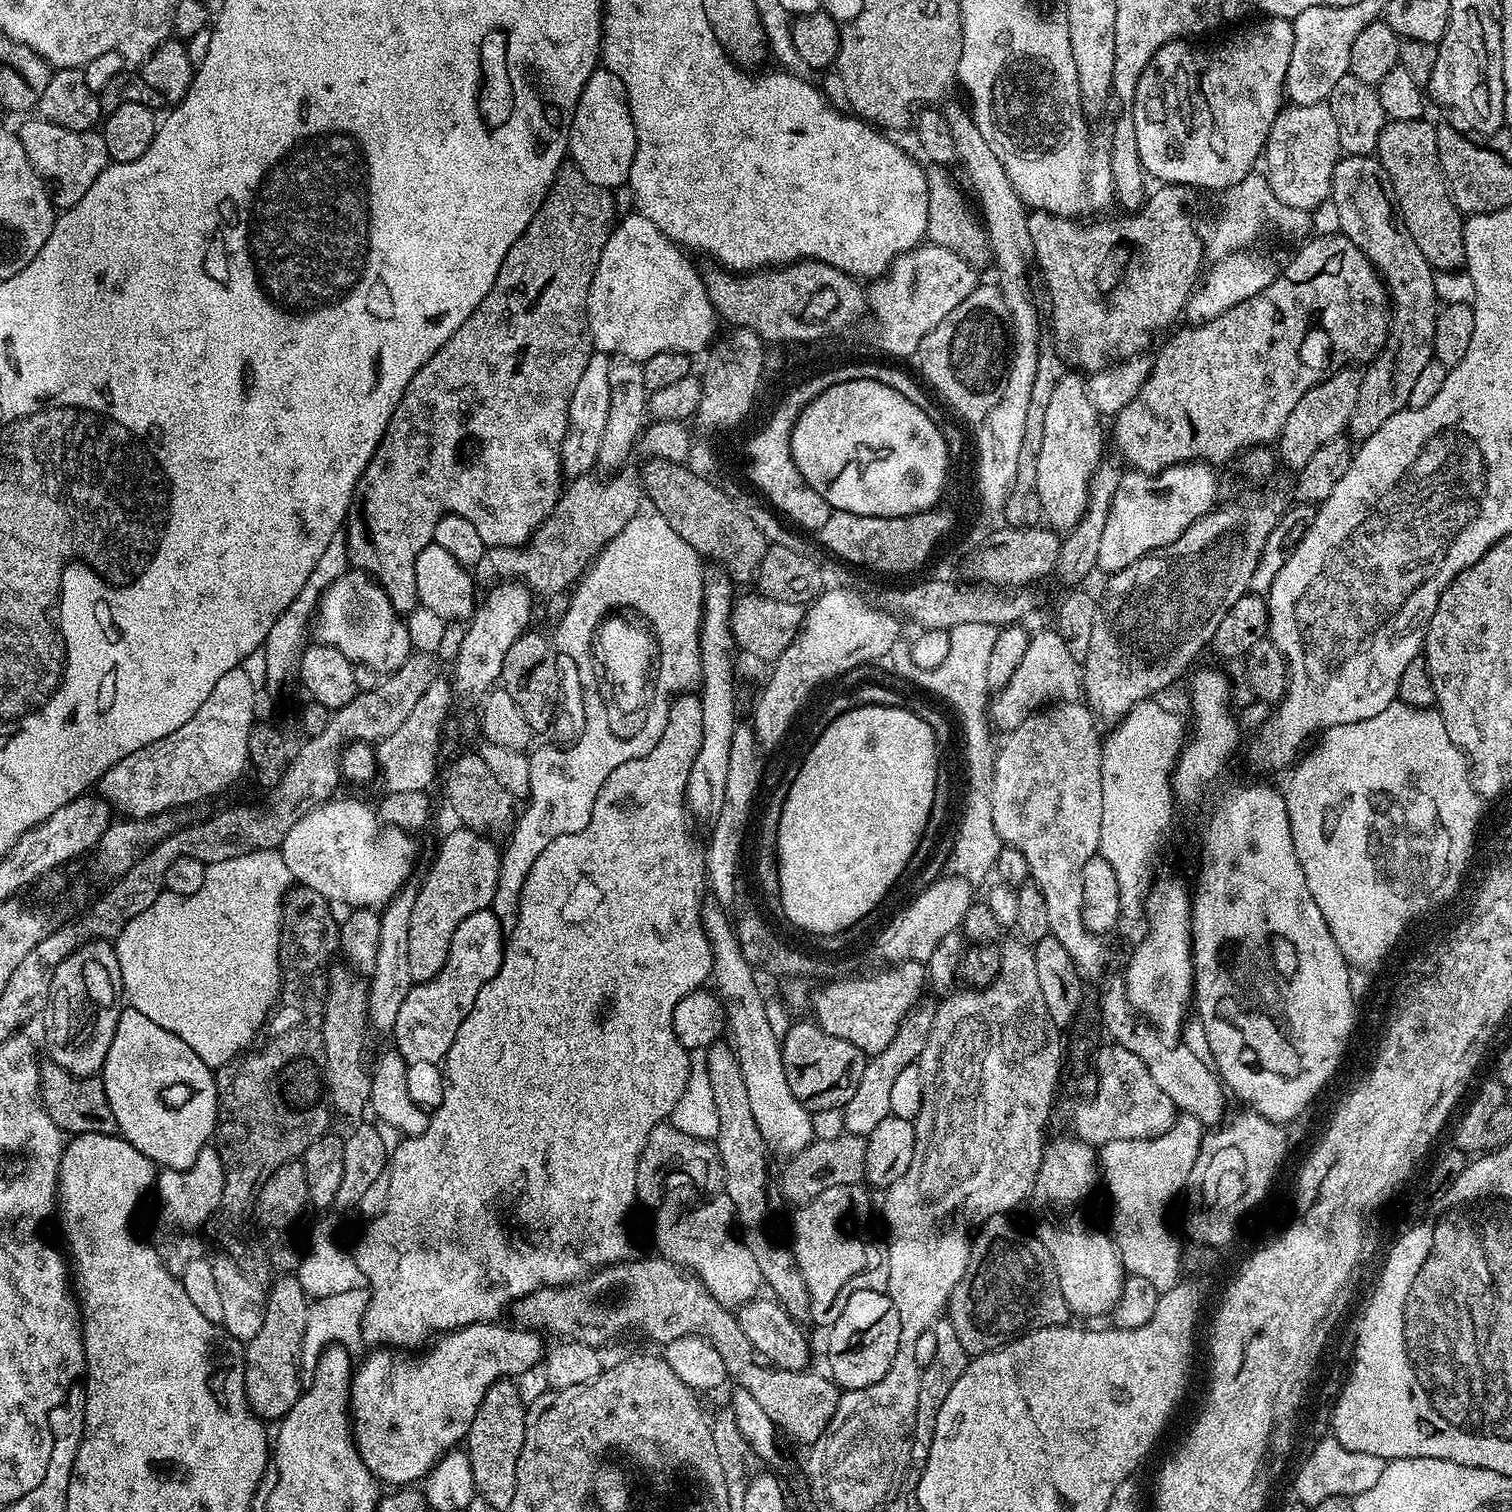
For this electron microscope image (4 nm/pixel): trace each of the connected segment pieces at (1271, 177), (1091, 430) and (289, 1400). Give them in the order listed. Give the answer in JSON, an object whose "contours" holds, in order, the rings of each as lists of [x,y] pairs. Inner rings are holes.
{"contours":[[[[1327,102],[1322,104],[1311,104],[1310,106],[1302,106],[1301,104],[1289,103],[1287,106],[1281,107],[1280,112],[1274,118],[1274,126],[1270,126],[1270,134],[1268,142],[1264,146],[1262,153],[1262,164],[1265,164],[1268,185],[1274,194],[1274,198],[1278,198],[1278,202],[1282,202],[1286,206],[1290,206],[1299,212],[1311,213],[1312,208],[1316,208],[1320,203],[1327,201],[1332,195],[1332,175],[1334,174],[1334,166],[1341,158],[1340,143],[1338,142],[1338,125],[1334,122],[1334,114],[1330,114],[1330,106]]],[[[1065,374],[1054,386],[1054,394],[1050,397],[1050,406],[1046,410],[1046,427],[1042,433],[1042,450],[1038,454],[1038,498],[1044,508],[1043,519],[1047,527],[1053,530],[1071,530],[1082,518],[1088,501],[1088,483],[1094,474],[1094,470],[1105,455],[1106,428],[1102,423],[1099,412],[1094,410],[1090,398],[1086,394],[1087,383],[1085,377],[1080,374]]],[[[279,1275],[270,1285],[267,1291],[265,1304],[264,1321],[258,1331],[250,1341],[244,1346],[244,1393],[247,1396],[247,1402],[251,1410],[259,1418],[271,1422],[283,1419],[290,1409],[293,1408],[294,1402],[300,1396],[302,1383],[302,1350],[303,1336],[305,1334],[306,1322],[308,1318],[308,1307],[310,1300],[303,1290],[300,1281],[295,1275]]]]}

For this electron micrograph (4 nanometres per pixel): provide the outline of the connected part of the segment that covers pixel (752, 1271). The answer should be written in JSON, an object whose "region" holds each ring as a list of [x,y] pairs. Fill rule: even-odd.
{"region":[[[674,1184],[667,1189],[660,1207],[654,1212],[656,1248],[660,1251],[657,1253],[673,1264],[691,1270],[723,1308],[739,1310],[742,1305],[757,1299],[762,1289],[758,1258],[751,1247],[748,1249],[738,1237],[732,1236],[732,1228],[728,1223],[733,1223],[734,1209],[730,1198],[716,1194],[705,1199],[708,1200],[705,1204],[696,1204],[684,1212],[685,1185]]]}

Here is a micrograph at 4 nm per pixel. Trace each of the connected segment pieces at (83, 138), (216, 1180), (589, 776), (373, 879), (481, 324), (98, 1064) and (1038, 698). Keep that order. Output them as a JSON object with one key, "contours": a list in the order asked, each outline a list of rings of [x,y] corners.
{"contours":[[[[43,118],[35,119],[26,121],[18,128],[22,150],[26,150],[30,166],[34,166],[36,173],[50,185],[57,209],[73,208],[75,204],[82,202],[86,190],[94,186],[94,178],[98,178],[98,174],[102,174],[102,170],[109,166],[104,137],[96,130],[75,132]]],[[[215,1147],[203,1148],[194,1162],[186,1170],[179,1172],[165,1168],[155,1177],[155,1191],[160,1191],[161,1206],[160,1228],[164,1232],[196,1232],[204,1219],[209,1219],[220,1206],[220,1195],[224,1185],[224,1167],[218,1158]]],[[[604,732],[585,733],[584,740],[578,745],[572,744],[567,755],[557,755],[554,751],[538,754],[533,751],[528,756],[530,762],[530,790],[526,803],[511,829],[512,841],[503,845],[500,857],[500,873],[498,886],[494,888],[492,912],[505,930],[518,922],[518,906],[522,898],[522,886],[526,882],[526,874],[530,874],[530,866],[534,860],[554,838],[562,838],[566,834],[578,834],[586,830],[590,823],[590,814],[594,814],[594,802],[598,798],[598,790],[602,782],[622,762],[630,762],[634,758],[642,758],[650,754],[654,746],[648,740],[628,740],[628,744],[620,744],[616,736],[608,736]]],[[[333,798],[308,811],[290,828],[279,852],[290,871],[292,879],[301,887],[322,894],[329,902],[348,904],[350,908],[380,910],[409,883],[409,876],[416,860],[416,844],[411,833],[392,825],[380,823],[377,811],[352,798]]],[[[574,166],[561,168],[548,188],[542,206],[534,214],[530,226],[526,226],[518,242],[510,246],[498,270],[498,278],[494,278],[494,286],[490,286],[490,294],[486,294],[486,298],[478,302],[474,314],[470,314],[470,318],[466,318],[466,322],[462,322],[462,326],[454,330],[452,337],[440,347],[434,354],[434,358],[430,358],[430,362],[426,362],[426,366],[422,366],[422,370],[418,370],[418,374],[410,378],[410,386],[406,386],[406,394],[402,402],[398,402],[390,418],[382,442],[370,458],[366,470],[358,478],[346,521],[348,558],[353,569],[367,572],[384,589],[384,593],[388,595],[388,600],[397,612],[409,614],[417,608],[416,585],[412,582],[416,559],[418,554],[422,554],[422,550],[426,550],[426,546],[432,543],[434,526],[438,526],[438,522],[444,516],[466,518],[466,522],[470,522],[470,526],[478,530],[482,542],[489,549],[518,548],[527,545],[535,537],[544,519],[552,513],[554,506],[560,500],[562,491],[560,448],[567,434],[570,400],[578,380],[582,377],[582,372],[586,369],[586,364],[594,354],[592,334],[588,330],[588,295],[594,270],[598,266],[598,258],[606,246],[614,221],[617,219],[616,204],[612,201],[612,196],[613,193],[609,189],[594,186],[594,182],[586,179]]],[[[88,940],[62,962],[58,962],[58,970],[54,970],[54,978],[48,991],[48,1006],[42,1016],[44,1040],[48,1043],[47,1059],[71,1076],[95,1077],[104,1067],[110,1042],[114,1042],[114,1030],[118,1026],[121,1011],[120,967],[115,947],[106,940]]],[[[1055,630],[1035,633],[1013,677],[1006,682],[1004,688],[995,693],[990,704],[990,720],[996,728],[1001,728],[1001,733],[1007,734],[1022,726],[1024,719],[1033,712],[1045,706],[1076,702],[1081,696],[1081,665],[1066,650],[1066,644],[1062,642],[1060,635]]]]}

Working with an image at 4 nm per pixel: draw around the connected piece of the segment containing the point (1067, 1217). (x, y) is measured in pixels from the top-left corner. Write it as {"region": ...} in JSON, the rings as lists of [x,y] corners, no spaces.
{"region":[[[1068,1136],[1053,1144],[1051,1141],[1045,1147],[1030,1197],[1032,1212],[1036,1215],[1034,1235],[1050,1250],[1050,1258],[1054,1258],[1069,1313],[1104,1316],[1108,1312],[1109,1315],[1124,1292],[1124,1263],[1111,1235],[1088,1221],[1088,1199],[1096,1184],[1098,1188],[1097,1149],[1084,1140]]]}

